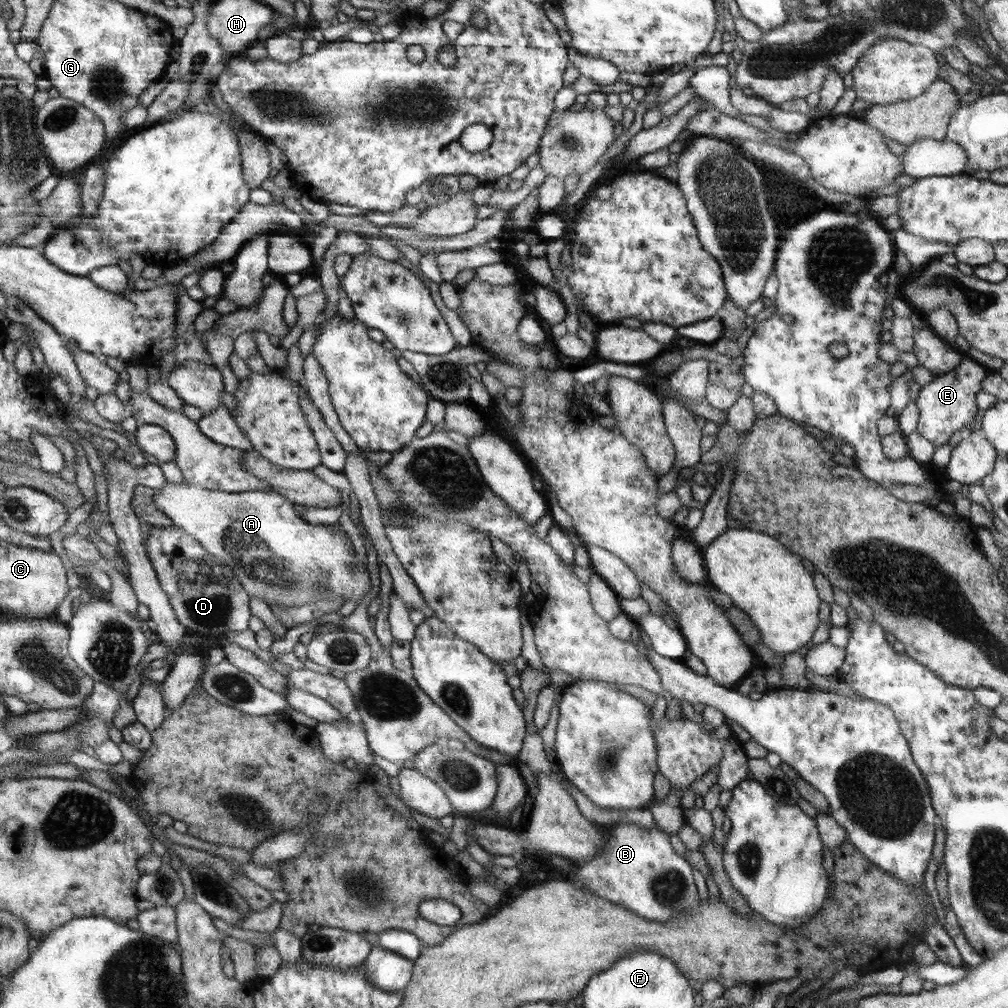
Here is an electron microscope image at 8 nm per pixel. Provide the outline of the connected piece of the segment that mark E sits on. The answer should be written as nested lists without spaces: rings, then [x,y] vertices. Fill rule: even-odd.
[[[969,355],[962,357],[961,363],[950,372],[940,375],[934,374],[930,383],[922,386],[919,397],[912,400],[919,412],[917,431],[936,447],[948,445],[948,440],[954,432],[967,432],[966,426],[974,422],[981,415],[976,404],[976,397],[981,390],[981,380],[990,370]]]

